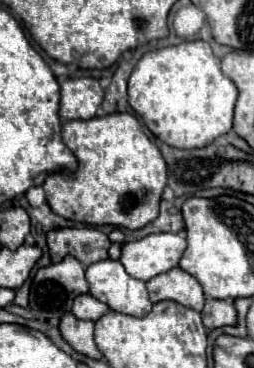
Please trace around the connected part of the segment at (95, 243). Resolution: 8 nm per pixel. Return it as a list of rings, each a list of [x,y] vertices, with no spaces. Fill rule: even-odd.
[[[63,227],[47,233],[47,247],[53,263],[61,261],[65,255],[73,255],[85,267],[89,267],[109,257],[109,245],[109,237],[91,227]]]

